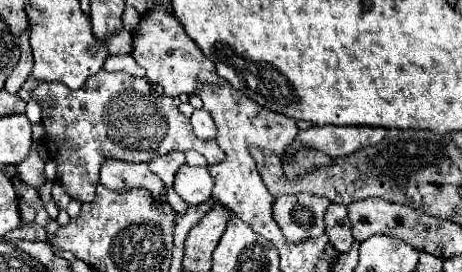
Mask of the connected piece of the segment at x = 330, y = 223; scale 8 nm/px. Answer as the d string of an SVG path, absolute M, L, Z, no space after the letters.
M333 203L325 211L325 233L339 253L345 253L351 249L353 237L351 237L351 227L347 221L347 207L345 205Z

